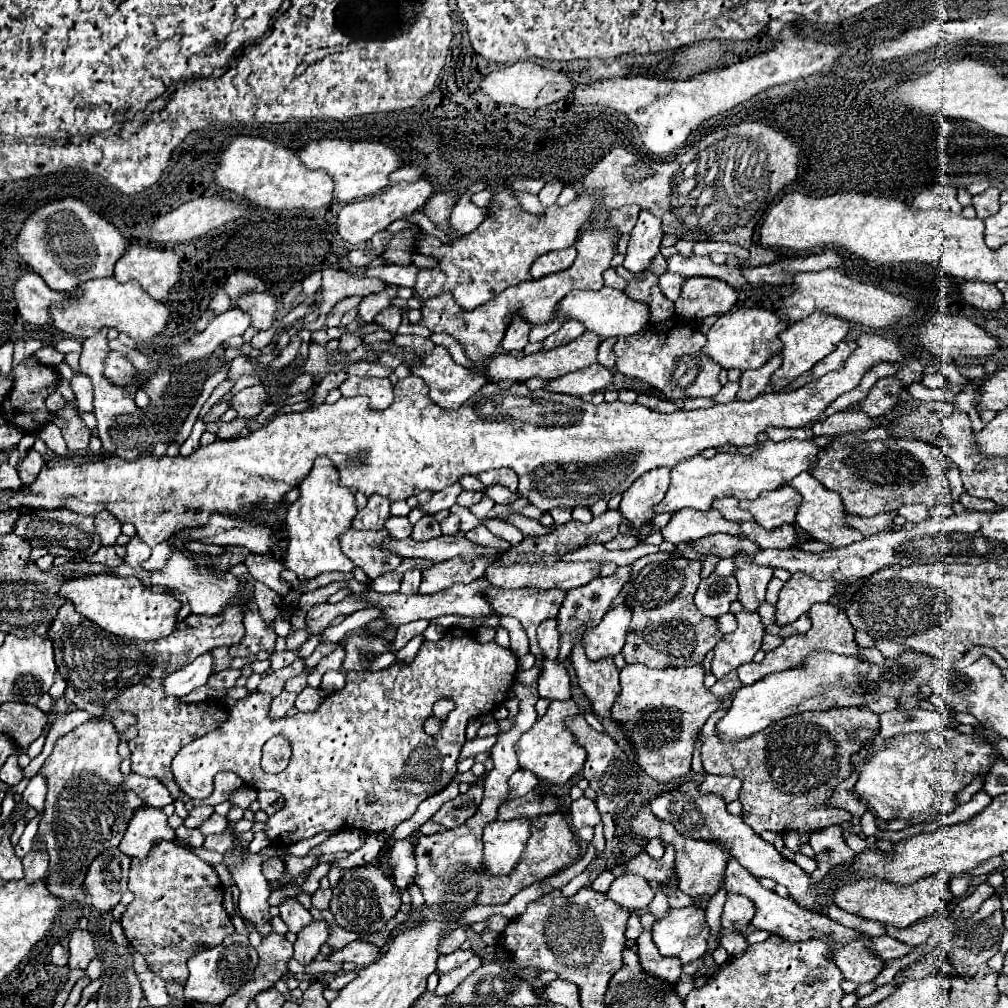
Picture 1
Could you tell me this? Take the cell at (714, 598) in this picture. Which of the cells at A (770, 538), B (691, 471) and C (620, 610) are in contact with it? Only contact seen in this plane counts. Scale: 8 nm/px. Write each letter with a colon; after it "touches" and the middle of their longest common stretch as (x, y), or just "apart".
A: apart
B: apart
C: apart

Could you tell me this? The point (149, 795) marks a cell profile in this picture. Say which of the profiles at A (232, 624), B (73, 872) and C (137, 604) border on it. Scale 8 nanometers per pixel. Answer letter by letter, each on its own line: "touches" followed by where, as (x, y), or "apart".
A: touches (158, 780)
B: touches (132, 790)
C: apart

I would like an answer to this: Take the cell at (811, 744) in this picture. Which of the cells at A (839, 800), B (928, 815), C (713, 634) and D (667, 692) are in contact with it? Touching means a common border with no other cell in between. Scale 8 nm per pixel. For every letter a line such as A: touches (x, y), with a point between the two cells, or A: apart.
A: touches (841, 780)
B: touches (858, 749)
C: apart
D: touches (702, 726)

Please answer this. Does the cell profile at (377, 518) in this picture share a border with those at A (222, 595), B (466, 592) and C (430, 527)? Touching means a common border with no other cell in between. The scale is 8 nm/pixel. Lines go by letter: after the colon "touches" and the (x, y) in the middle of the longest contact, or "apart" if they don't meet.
A: apart
B: apart
C: apart

